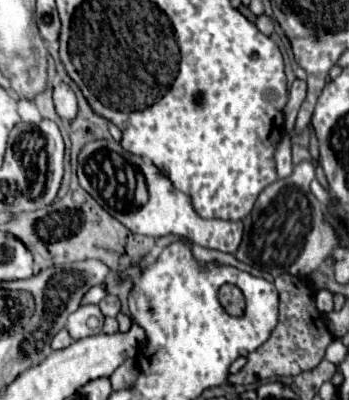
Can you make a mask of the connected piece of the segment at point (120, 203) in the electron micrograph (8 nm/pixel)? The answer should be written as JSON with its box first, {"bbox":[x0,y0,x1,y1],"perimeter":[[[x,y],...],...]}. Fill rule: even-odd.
{"bbox":[77,140,243,254],"perimeter":[[[91,140],[87,142],[77,158],[77,178],[81,188],[91,194],[99,206],[103,206],[113,218],[117,218],[123,226],[127,226],[135,234],[161,238],[167,234],[175,234],[191,240],[203,248],[221,250],[233,254],[239,248],[243,222],[229,220],[205,220],[195,214],[189,198],[175,190],[169,178],[159,174],[159,170],[145,158],[127,152],[121,144],[113,140]],[[143,176],[149,200],[141,206],[133,206],[133,192],[137,188],[137,178]]]}

